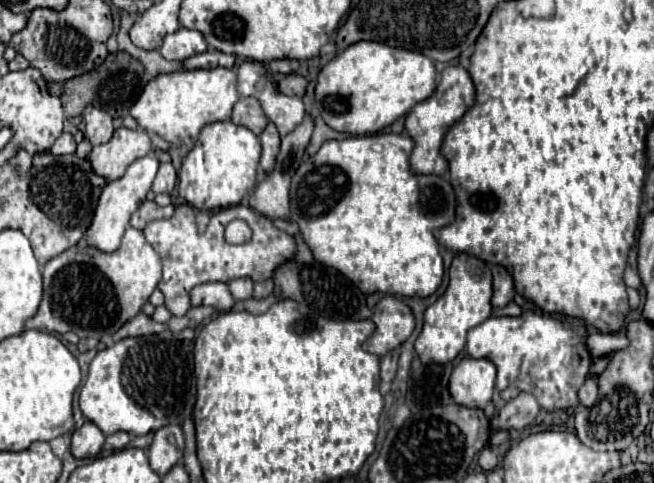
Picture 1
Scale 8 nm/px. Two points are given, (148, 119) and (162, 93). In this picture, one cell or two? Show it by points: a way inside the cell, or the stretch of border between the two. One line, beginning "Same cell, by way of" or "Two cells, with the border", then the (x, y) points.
Same cell, by way of (165, 112)

